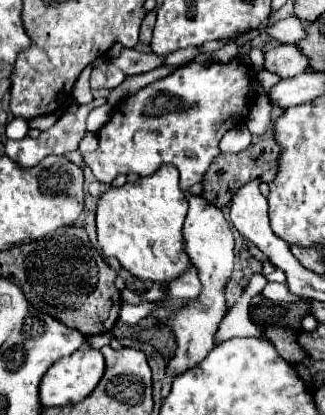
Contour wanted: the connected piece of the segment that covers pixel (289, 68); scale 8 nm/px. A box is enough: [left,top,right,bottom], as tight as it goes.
[263,44,307,78]

